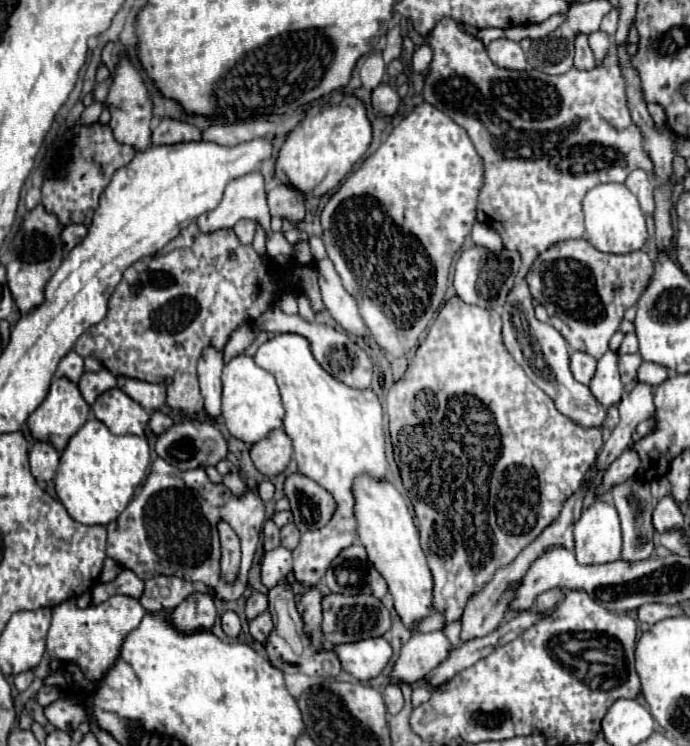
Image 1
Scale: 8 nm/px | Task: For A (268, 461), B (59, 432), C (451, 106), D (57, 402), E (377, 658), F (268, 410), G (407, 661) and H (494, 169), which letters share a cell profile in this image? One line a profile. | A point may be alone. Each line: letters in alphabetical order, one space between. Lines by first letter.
A
B D
C H
E
F
G

